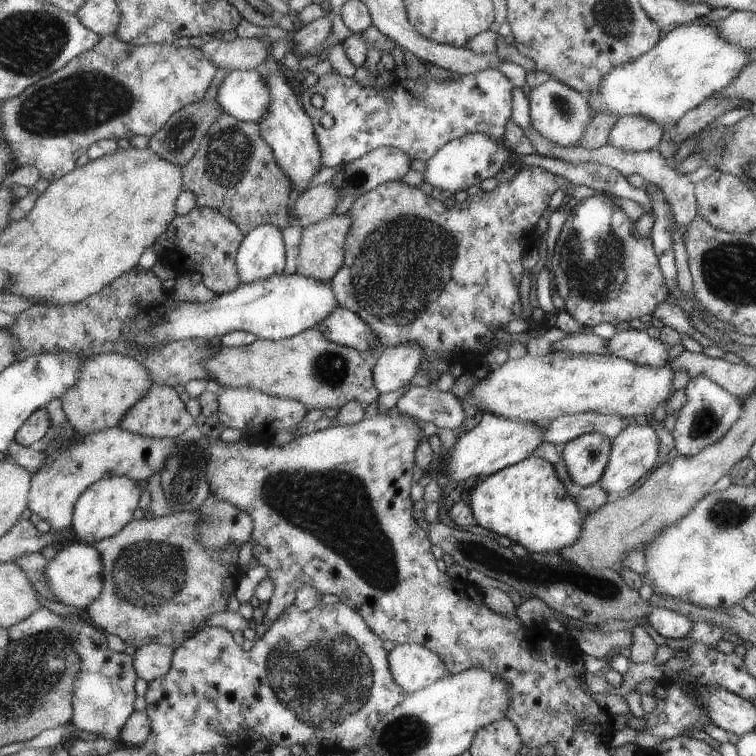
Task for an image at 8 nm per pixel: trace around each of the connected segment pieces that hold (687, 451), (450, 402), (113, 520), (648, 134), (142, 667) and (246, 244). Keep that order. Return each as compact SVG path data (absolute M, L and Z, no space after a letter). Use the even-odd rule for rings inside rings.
M691 376L685 386L685 404L677 412L675 426L671 430L673 448L671 455L691 457L701 450L717 443L729 431L729 428L740 419L743 412L743 399L727 393L707 377Z
M409 386L395 408L410 418L431 422L438 429L455 430L464 420L457 396L450 391L440 392L434 386Z
M124 475L113 476L91 484L84 490L73 508L72 534L74 540L93 546L102 539L117 535L133 520L133 510L137 508L139 494L141 490L137 488L137 484Z
M619 117L609 130L606 145L619 151L649 151L657 149L662 133L660 125L644 117Z
M150 643L130 651L136 678L149 683L163 677L171 667L174 649L169 646Z
M263 224L244 233L235 259L240 284L281 275L283 262L285 250L275 225Z

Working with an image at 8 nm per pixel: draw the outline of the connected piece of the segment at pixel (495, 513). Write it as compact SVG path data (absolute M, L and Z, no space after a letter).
M529 455L493 475L480 478L469 498L478 526L507 537L529 553L557 553L580 539L584 515L579 512L574 498L565 496L565 488L557 480L553 466L543 458Z

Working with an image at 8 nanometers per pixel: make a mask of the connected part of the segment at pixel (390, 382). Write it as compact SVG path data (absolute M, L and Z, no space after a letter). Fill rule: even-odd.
M411 344L382 348L380 355L372 362L371 366L372 382L377 393L387 394L400 387L408 386L412 376L419 370L421 355L423 355L423 350Z

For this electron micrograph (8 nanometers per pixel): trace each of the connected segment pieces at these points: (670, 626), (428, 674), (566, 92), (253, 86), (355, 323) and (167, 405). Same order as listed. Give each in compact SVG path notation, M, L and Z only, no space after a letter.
M664 607L651 608L646 618L653 630L663 638L683 639L691 630L687 617Z
M402 643L389 652L390 678L405 693L429 687L447 675L443 662L423 645Z
M556 79L547 80L535 88L527 89L530 125L543 137L561 147L574 147L583 138L593 112L585 95L572 90L567 84Z
M256 69L229 71L217 84L215 102L223 113L236 120L257 122L264 115L268 102L262 74Z
M335 306L335 310L315 328L334 344L353 348L359 353L370 347L381 348L376 334L348 309Z
M153 383L148 388L147 394L141 400L137 400L129 408L128 412L125 412L125 416L121 418L120 423L116 427L141 437L148 437L149 439L167 438L173 440L185 431L189 431L191 422L193 422L193 418L185 412L185 406L179 400L179 396L177 396L177 392L173 390L173 387L160 386Z

